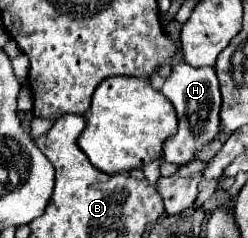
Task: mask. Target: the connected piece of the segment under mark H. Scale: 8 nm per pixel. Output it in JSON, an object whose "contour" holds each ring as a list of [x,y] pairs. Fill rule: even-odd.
{"contour":[[[178,63],[172,67],[170,77],[166,77],[162,95],[174,105],[178,113],[178,131],[172,135],[172,139],[166,139],[164,147],[164,159],[170,163],[186,165],[194,153],[208,141],[214,139],[220,127],[220,107],[222,97],[218,89],[218,79],[214,67],[190,67],[186,63]]]}

